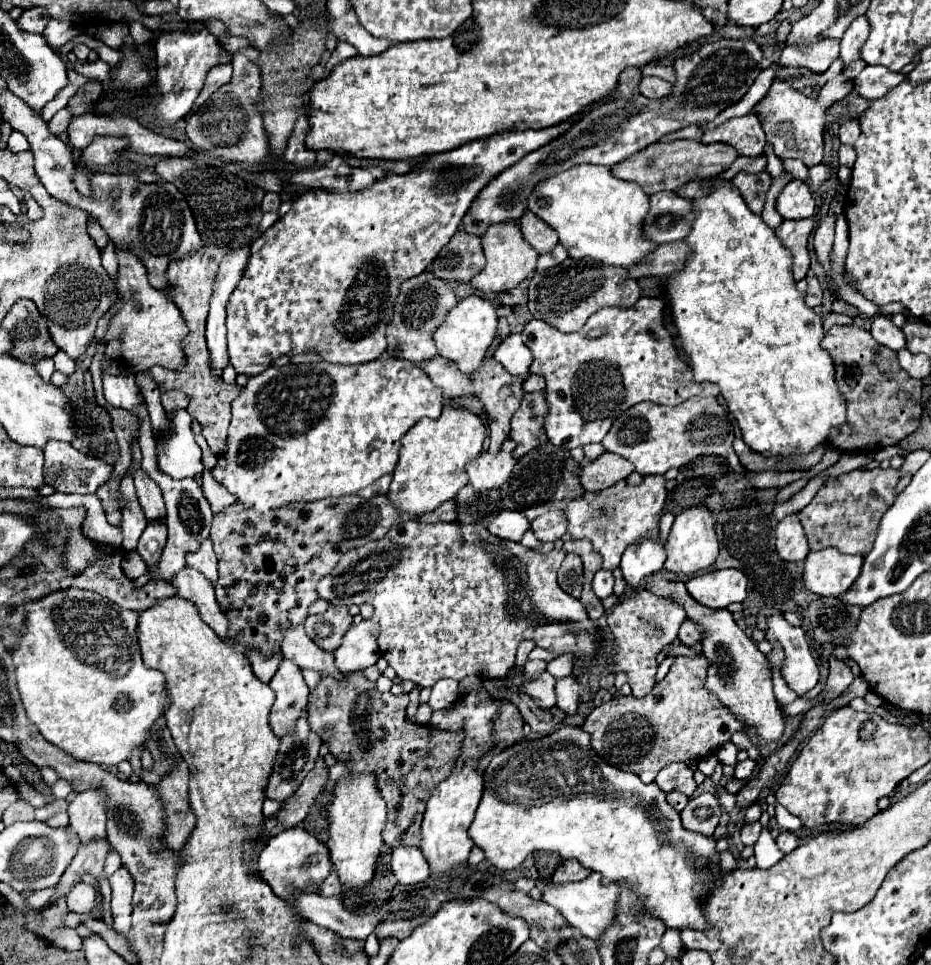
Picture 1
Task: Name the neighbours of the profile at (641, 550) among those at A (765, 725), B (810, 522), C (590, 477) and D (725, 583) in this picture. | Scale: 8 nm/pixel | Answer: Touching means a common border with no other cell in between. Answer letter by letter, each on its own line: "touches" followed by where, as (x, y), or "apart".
A: touches (650, 576)
B: apart
C: apart
D: apart

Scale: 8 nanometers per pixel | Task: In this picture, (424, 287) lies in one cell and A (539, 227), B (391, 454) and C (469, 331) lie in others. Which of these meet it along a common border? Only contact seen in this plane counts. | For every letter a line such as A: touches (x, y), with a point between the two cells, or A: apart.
A: apart
B: touches (402, 359)
C: touches (437, 328)

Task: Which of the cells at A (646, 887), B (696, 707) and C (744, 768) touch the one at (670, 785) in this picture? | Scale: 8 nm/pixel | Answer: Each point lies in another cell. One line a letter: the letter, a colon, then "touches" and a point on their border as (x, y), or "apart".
A: touches (659, 787)
B: touches (668, 765)
C: apart

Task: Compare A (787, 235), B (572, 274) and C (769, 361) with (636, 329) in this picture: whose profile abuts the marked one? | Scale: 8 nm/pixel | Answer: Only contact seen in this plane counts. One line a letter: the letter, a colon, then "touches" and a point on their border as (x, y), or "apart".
A: apart
B: touches (587, 318)
C: touches (697, 380)

